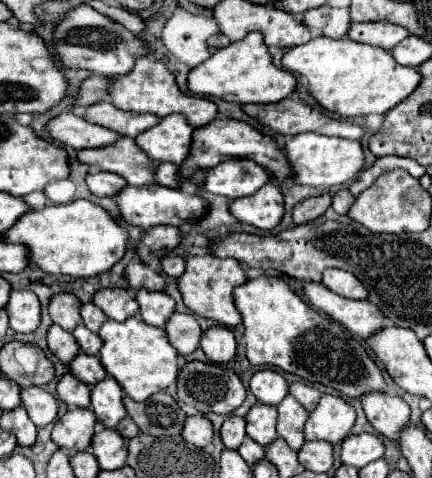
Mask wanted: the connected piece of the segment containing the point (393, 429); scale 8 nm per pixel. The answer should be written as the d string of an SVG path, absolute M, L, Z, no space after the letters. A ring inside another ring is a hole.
M372 391L368 395L362 395L360 401L376 433L382 433L392 441L398 441L400 431L406 427L410 419L410 407L406 405L406 401L398 395L390 395L384 391Z

